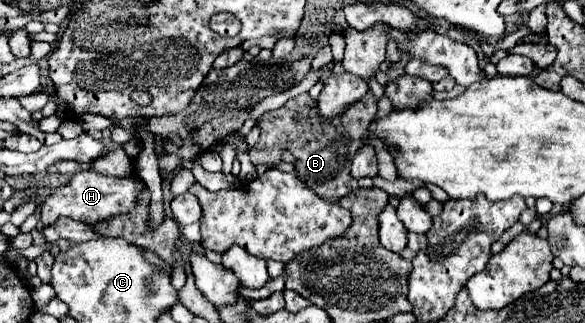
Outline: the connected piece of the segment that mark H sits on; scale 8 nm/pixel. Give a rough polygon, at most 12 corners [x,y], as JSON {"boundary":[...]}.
{"boundary":[[81,171],[41,207],[97,223],[135,207],[143,185],[131,177]]}

